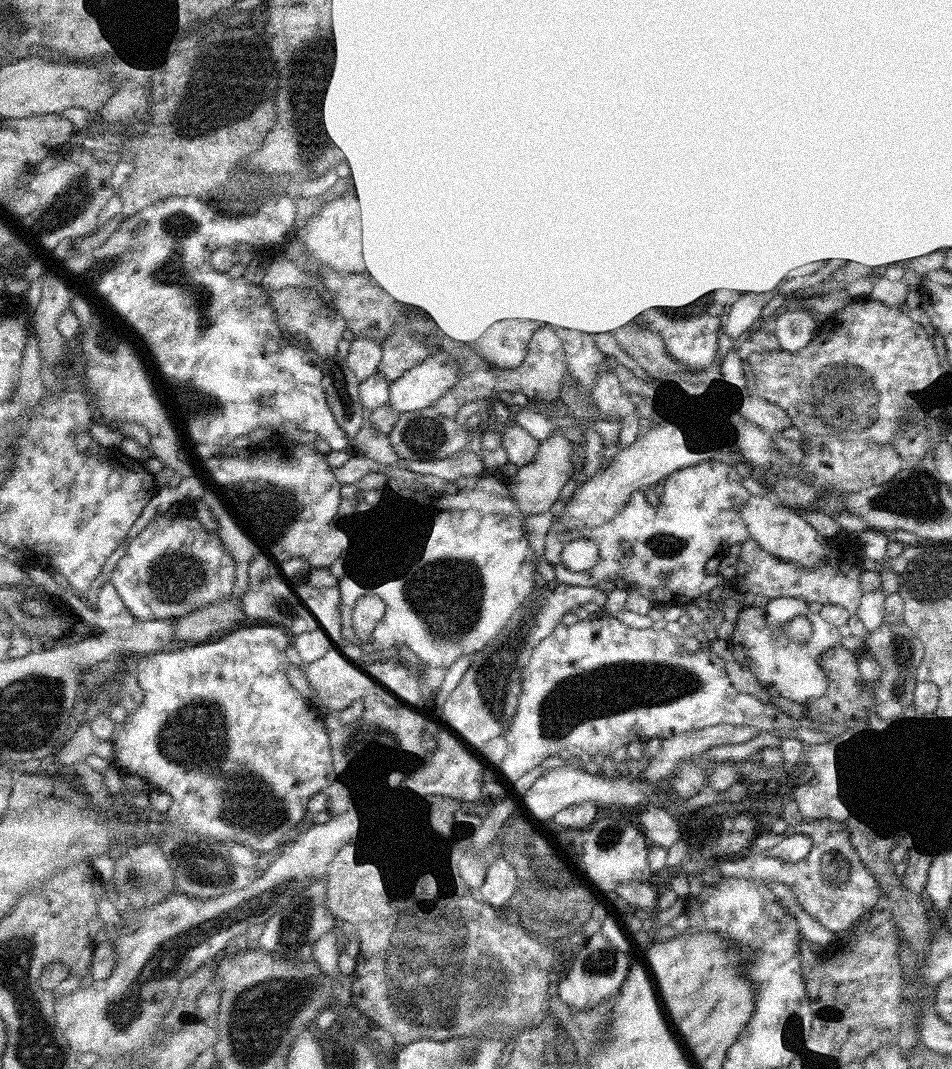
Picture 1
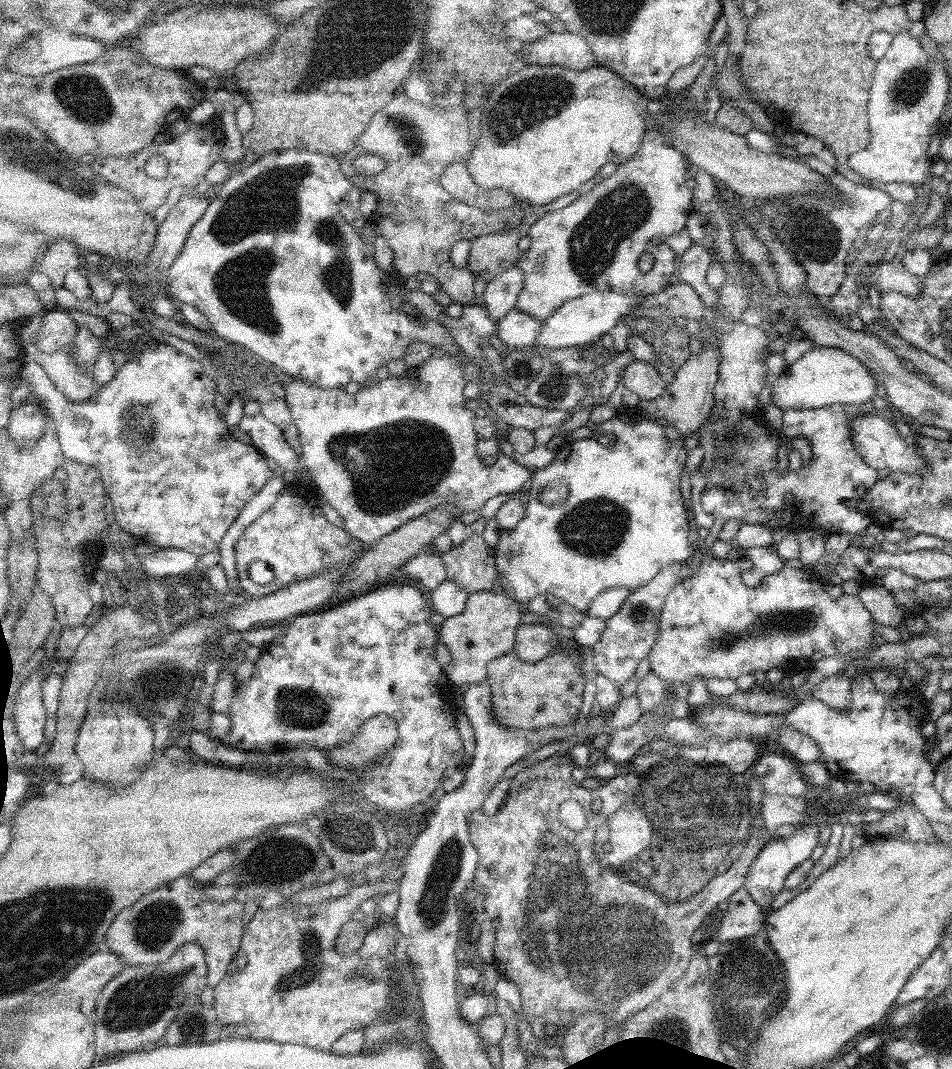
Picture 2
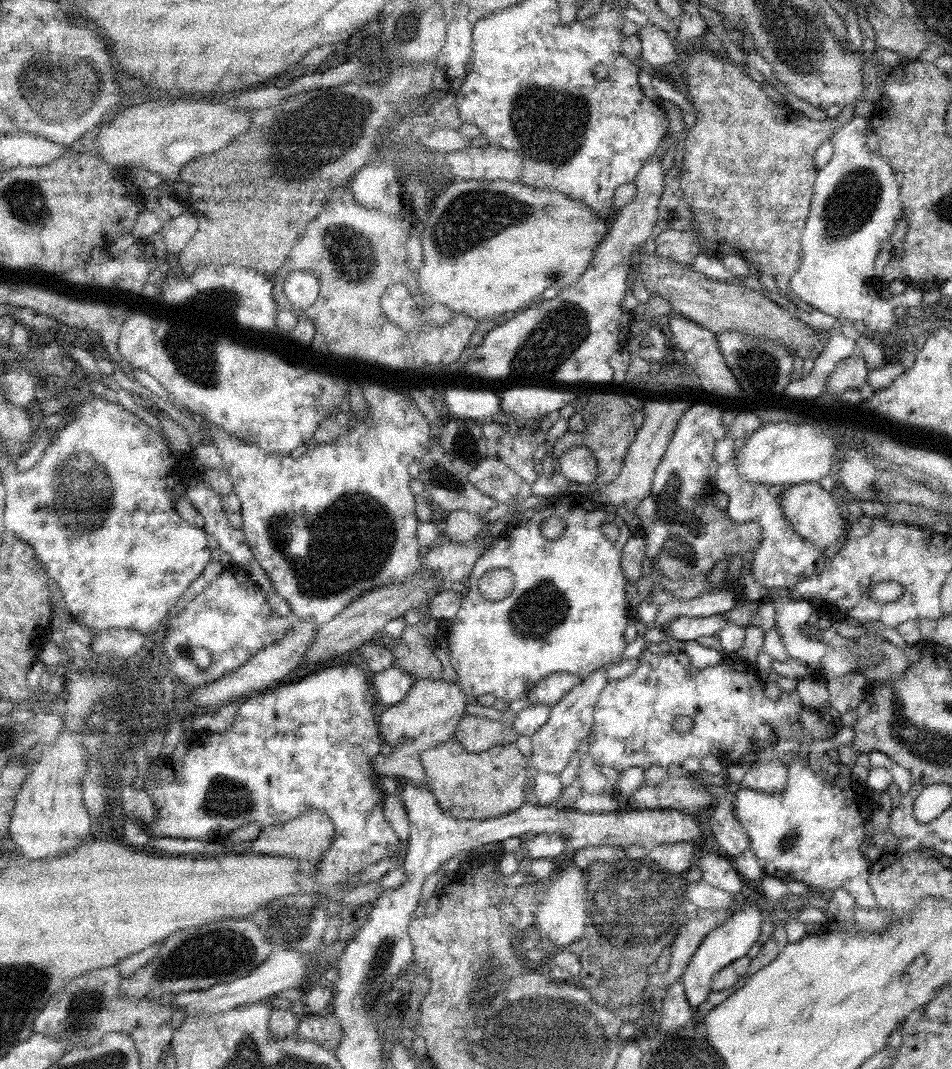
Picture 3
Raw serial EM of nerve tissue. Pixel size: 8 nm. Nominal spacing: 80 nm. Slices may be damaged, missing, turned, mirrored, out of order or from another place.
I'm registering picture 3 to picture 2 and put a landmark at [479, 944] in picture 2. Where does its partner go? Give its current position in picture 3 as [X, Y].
[410, 1039]

